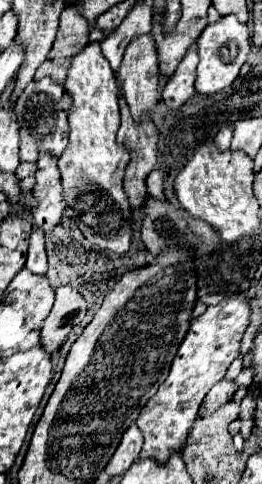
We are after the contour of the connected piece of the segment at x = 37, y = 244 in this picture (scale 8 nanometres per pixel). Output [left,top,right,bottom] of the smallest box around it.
[27,229,47,275]

